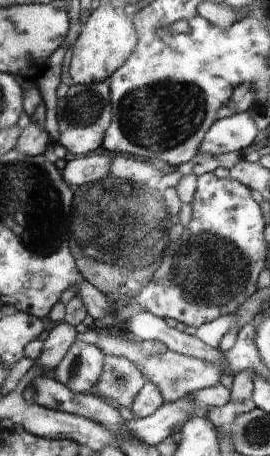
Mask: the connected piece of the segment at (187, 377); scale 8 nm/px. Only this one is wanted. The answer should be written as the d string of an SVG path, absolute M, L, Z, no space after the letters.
M110 330L101 333L96 345L105 355L125 357L136 362L145 380L153 383L161 393L164 404L178 401L182 397L201 390L201 388L216 386L223 374L223 367L217 367L210 362L205 362L177 351L167 350L164 353L146 353L142 349L141 341L130 342L129 340L122 340L118 335L111 334Z

